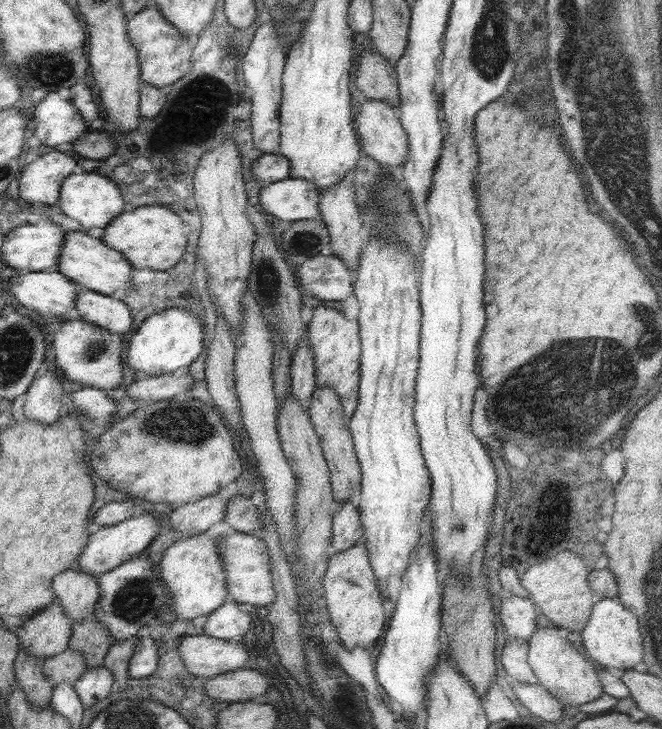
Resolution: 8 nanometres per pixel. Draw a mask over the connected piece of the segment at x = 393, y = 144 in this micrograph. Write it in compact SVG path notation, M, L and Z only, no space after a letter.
M369 99L361 102L361 106L357 108L355 116L352 117L361 151L375 160L375 162L379 162L383 166L397 168L397 170L405 160L407 152L407 136L401 129L398 117L399 110L397 108L391 108L389 104Z

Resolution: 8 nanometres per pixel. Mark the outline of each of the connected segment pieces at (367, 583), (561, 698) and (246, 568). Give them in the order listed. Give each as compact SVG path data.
M362 541L345 551L330 554L321 580L321 597L327 617L335 629L340 646L349 652L356 646L371 649L373 642L384 633L389 619L383 612L383 598L369 569L367 556Z
M555 627L536 628L528 638L526 663L530 666L536 683L560 704L577 707L603 695L597 678L597 668L585 656L577 653L567 639L557 635Z
M243 533L219 535L214 540L214 544L219 551L219 561L223 567L223 579L225 579L228 598L237 603L251 604L251 606L269 605L275 592L271 577L271 561L261 536Z

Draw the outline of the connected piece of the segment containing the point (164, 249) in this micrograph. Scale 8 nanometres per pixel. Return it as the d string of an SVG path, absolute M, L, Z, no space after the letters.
M141 206L131 212L121 213L115 216L115 219L109 221L109 224L103 228L103 234L100 239L105 246L116 250L131 265L133 270L140 268L150 268L158 275L160 271L169 270L183 254L186 245L185 226L177 214L171 210L161 208L161 206Z

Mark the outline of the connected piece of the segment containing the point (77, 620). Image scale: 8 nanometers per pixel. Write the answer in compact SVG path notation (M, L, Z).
M75 567L55 575L51 580L51 589L55 595L55 602L62 608L63 615L72 624L67 648L84 658L86 669L102 666L105 653L110 648L112 640L108 636L107 631L97 623L97 620L92 618L97 599L99 598L97 578L87 575Z

